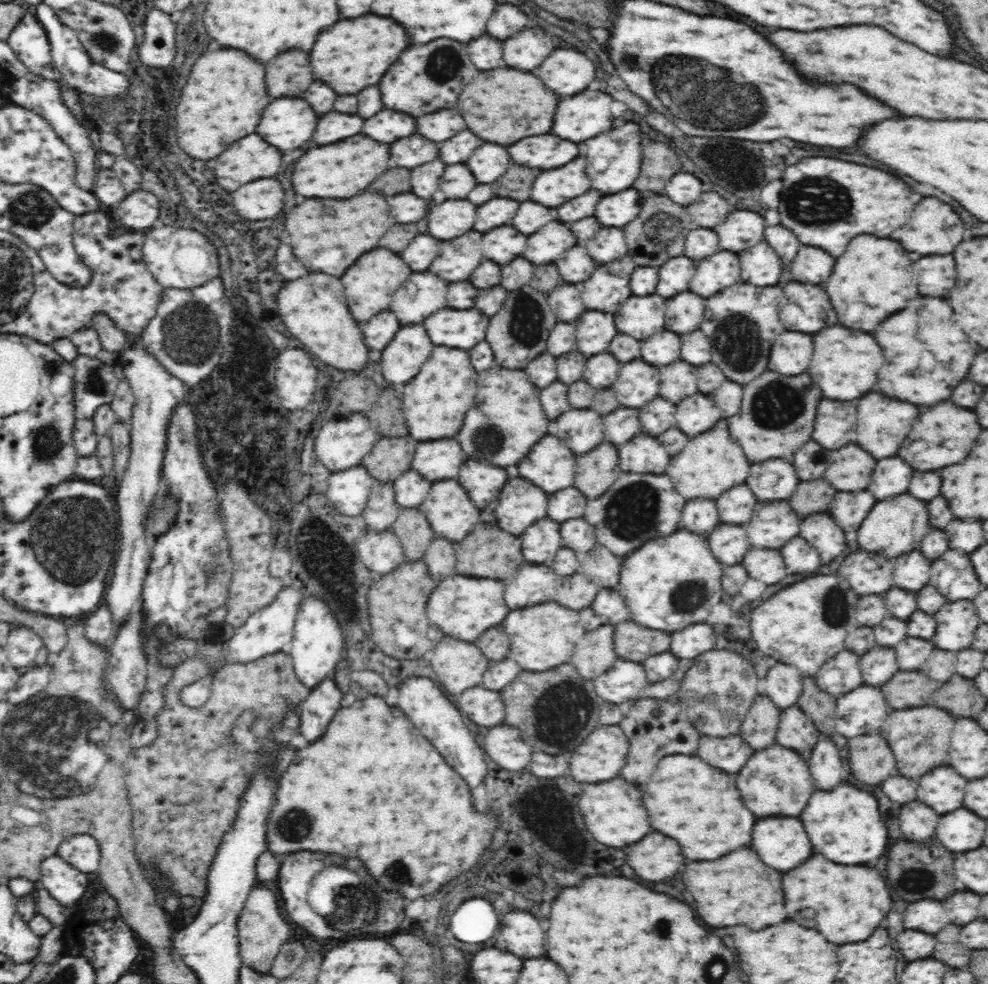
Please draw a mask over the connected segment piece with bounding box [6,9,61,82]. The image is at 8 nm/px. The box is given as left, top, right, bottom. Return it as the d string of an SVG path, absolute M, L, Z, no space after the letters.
M32 9L26 11L6 41L28 71L47 80L61 81L61 73L52 63L48 35Z

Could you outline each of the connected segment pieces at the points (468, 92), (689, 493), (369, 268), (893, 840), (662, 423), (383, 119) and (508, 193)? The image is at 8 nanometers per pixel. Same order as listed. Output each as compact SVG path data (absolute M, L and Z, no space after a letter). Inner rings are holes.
M496 68L482 72L462 90L458 110L476 136L486 142L510 146L522 138L550 132L556 104L558 96L548 90L544 82L534 74L518 72L512 68Z
M720 420L712 430L700 436L688 438L688 444L684 446L684 450L670 460L666 470L666 474L674 482L674 488L688 500L718 498L728 488L744 484L748 472L750 472L750 462L744 456L740 444L736 444L736 440L730 436L726 420Z
M378 248L378 250L366 252L364 256L360 256L360 260L356 260L356 264L352 268L348 268L348 272L342 276L346 300L348 300L354 320L358 320L358 322L370 320L370 316L374 316L382 310L388 310L392 304L394 292L400 288L400 286L396 286L398 278L402 280L406 276L408 276L408 264L386 248Z
M902 830L894 832L896 836L888 838L888 862L886 862L886 882L894 896L902 900L946 900L956 890L966 890L966 886L958 886L954 876L954 852L948 852L936 838L928 840L908 840ZM942 868L942 870L936 870Z
M654 398L652 402L648 402L642 410L640 410L640 424L642 430L646 434L662 434L664 430L676 426L676 418L674 418L676 406L670 404L664 398Z
M382 110L380 114L376 114L364 122L362 132L378 142L394 142L394 140L400 140L404 136L414 134L416 120L412 116L406 116L400 112Z
M512 166L504 176L500 176L500 180L492 184L492 188L496 196L514 198L518 202L524 202L524 200L530 200L530 190L532 190L534 180L536 180L534 170Z

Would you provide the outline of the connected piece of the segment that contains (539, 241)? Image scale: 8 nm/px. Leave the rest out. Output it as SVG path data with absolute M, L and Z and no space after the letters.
M550 222L536 234L528 236L528 248L524 256L534 264L546 264L558 260L568 248L576 244L576 236L562 222Z

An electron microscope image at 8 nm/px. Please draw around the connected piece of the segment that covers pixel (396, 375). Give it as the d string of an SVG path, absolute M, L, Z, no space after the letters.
M422 324L404 326L398 330L394 340L382 352L382 372L392 384L404 384L414 378L420 366L428 360L432 342Z

